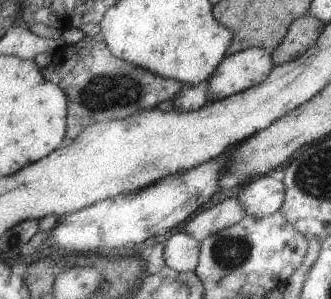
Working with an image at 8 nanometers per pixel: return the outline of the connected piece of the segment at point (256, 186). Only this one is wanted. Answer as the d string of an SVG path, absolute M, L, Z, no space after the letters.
M266 174L237 189L237 199L248 215L267 217L280 211L285 203L286 185L279 175Z

